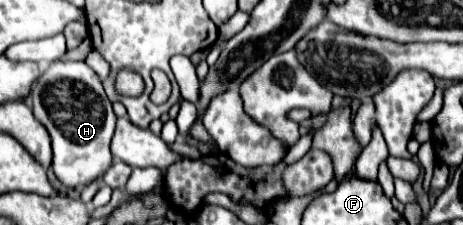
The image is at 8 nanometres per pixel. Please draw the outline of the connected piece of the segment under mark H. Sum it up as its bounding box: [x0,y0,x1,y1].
[30,62,116,188]

